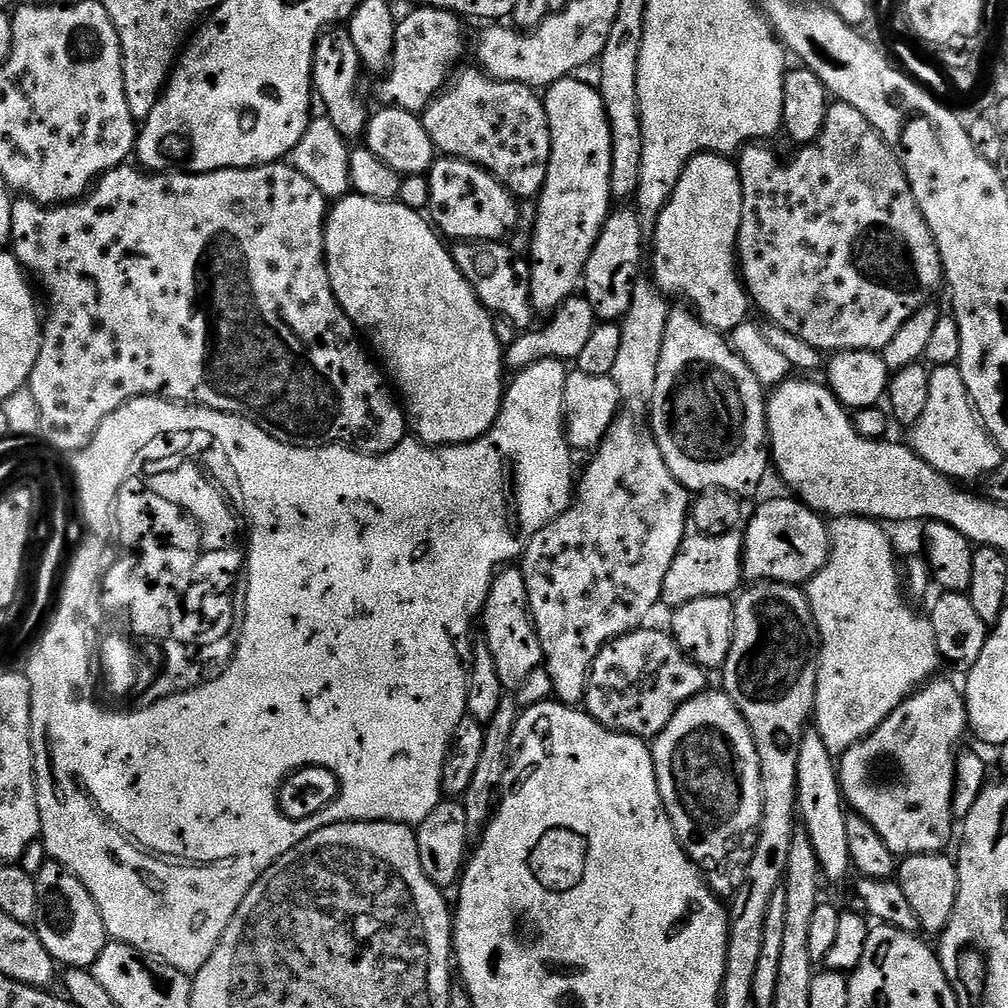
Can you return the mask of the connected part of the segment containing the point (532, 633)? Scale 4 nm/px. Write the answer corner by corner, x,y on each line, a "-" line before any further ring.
505,566
497,572
490,586
490,594
484,603
482,624
483,620
482,640
488,645
490,654
494,654
494,666
498,669
498,678
502,678
505,690
515,690
544,663
542,646
538,642
536,627
532,624
532,611
528,608
526,578
519,567

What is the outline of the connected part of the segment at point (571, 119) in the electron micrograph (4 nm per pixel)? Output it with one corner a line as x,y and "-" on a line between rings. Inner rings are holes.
575,75
549,84
542,99
546,106
546,118
550,122
550,166
546,170
544,189
540,191
536,206
536,223
532,228
530,249
530,298
537,313
551,314
577,295
584,279
584,267
598,242
600,232
610,215
614,197
610,190
610,122
606,118
606,106
595,83
576,80

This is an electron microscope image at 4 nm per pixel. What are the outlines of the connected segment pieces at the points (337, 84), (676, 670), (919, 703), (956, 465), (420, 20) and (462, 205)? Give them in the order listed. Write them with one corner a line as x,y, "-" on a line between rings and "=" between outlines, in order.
347,27
325,28
314,50
312,86
315,95
324,99
323,111
328,120
338,126
338,134
342,134
349,142
359,141
368,129
370,108
364,105
364,96
360,93
360,72
362,73
360,55
358,50
354,50
354,38
350,38
=
648,627
616,636
600,648
582,701
602,726
641,738
657,736
687,700
709,687
709,673
676,645
671,634
=
933,678
929,680
927,684
917,688
916,691
913,692
912,695
907,696
870,735
866,738
862,738
856,744
851,744
838,760
840,788
844,792
847,807
851,809
855,815
862,817
866,822
870,822
870,826
872,826
874,830
878,830
878,838
882,838
882,842
886,842
886,846
890,846
890,850
897,858
917,856
918,854
930,854
931,852
943,853
945,849
947,849
944,847
952,840
952,823
954,823
952,814
952,791
956,783
956,760
958,749
961,747
961,745
959,746
960,739
963,738
964,732
966,736
968,715
966,714
966,706
964,705
964,697
961,689
957,687
957,685
955,688
948,680
940,679
941,678
=
956,364
932,368
930,372
930,399
926,402
926,410
922,418
911,425
912,440
910,447
934,470
943,476
951,476
953,481
976,480
987,478
1000,464
1002,453
993,442
983,422
976,414
976,407
968,396
966,382
962,382
962,374
=
419,6
413,8
413,12
405,20
403,17
396,25
392,66
381,79
385,80
381,82
376,96
380,99
379,103
381,105
420,114
428,107
428,101
449,83
450,77
453,75
453,73
451,74
452,67
464,56
465,21
457,13
447,12
441,8
422,8
=
445,156
433,162
426,177
429,184
426,212
441,237
452,242
500,242
505,239
507,232
507,236
516,232
520,223
521,205
517,197
513,196
502,182
498,182
493,172
486,171
474,162

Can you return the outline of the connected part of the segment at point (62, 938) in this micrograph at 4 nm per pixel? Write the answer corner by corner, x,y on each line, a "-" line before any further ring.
47,862
35,877
38,914
34,931
40,935
42,946
46,946
57,965
91,969
98,954
102,954
102,950
110,943
108,931
104,929
102,922
102,914
98,910
98,902
94,902
84,883
61,864

